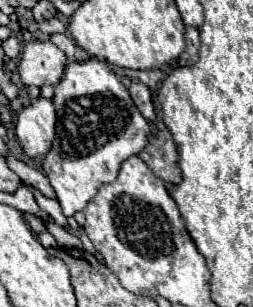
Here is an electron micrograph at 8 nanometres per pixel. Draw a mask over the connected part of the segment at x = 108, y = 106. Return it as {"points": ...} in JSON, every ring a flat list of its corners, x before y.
{"points":[[98,59,68,63,64,77,54,87,52,101,56,107,56,139,42,167,64,215,72,217,76,211,84,211,102,185,116,179,126,157,146,147,150,125,138,113,120,79]]}

